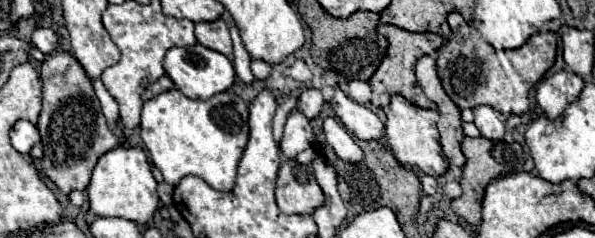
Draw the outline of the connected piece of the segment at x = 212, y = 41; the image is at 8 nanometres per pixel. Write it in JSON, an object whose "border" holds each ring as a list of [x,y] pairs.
{"border":[[[222,18],[212,20],[212,22],[198,22],[196,24],[196,38],[202,46],[218,50],[218,52],[226,54],[228,58],[232,58],[232,40],[230,40],[228,26]]]}

